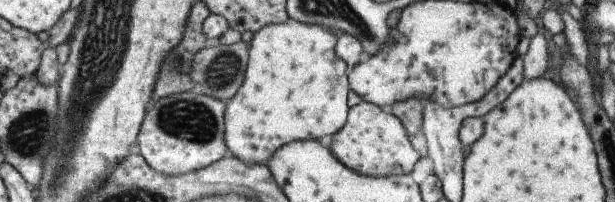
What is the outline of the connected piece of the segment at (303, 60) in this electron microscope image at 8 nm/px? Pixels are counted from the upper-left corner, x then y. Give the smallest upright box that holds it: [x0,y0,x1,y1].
[223,18,347,166]

